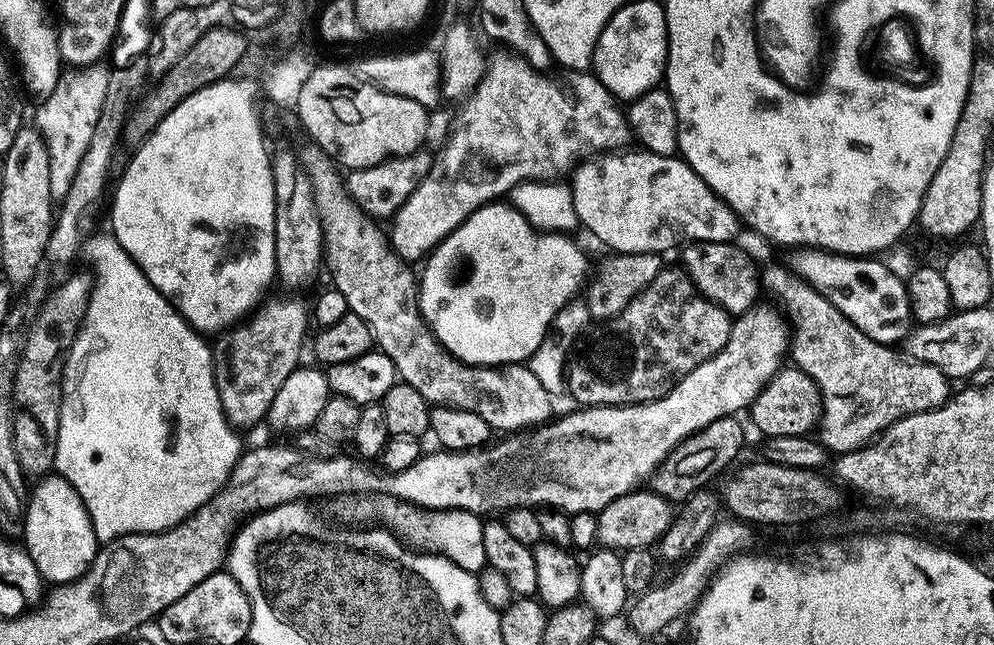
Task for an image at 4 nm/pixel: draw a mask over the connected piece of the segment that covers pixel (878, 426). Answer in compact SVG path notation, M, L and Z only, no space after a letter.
M772 264L765 272L761 271L758 277L763 291L777 296L784 307L782 312L790 325L791 363L803 370L807 376L811 376L818 386L821 407L818 440L829 453L853 452L856 448L862 448L902 417L928 412L931 408L941 408L950 399L949 377L945 376L942 370L938 370L938 366L914 358L899 347L874 342L874 338L862 334L862 330L858 330L858 326L854 326L854 322L850 322L850 318L846 318L842 310L822 298L818 290L810 287L795 272L784 268Z

